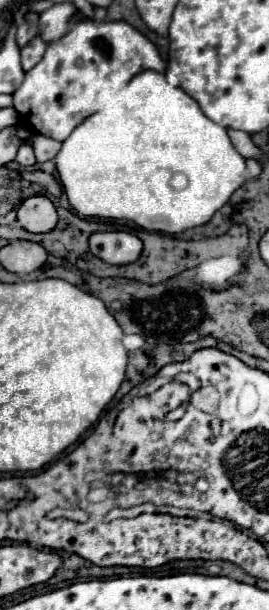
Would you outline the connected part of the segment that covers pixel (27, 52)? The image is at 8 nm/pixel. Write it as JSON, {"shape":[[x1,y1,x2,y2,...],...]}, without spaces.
{"shape":[[42,36,32,38,32,40,22,48,22,68,24,68,24,70,34,68,34,66,42,60,44,50,46,50,46,42,42,40]]}

